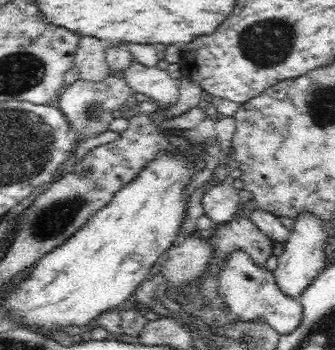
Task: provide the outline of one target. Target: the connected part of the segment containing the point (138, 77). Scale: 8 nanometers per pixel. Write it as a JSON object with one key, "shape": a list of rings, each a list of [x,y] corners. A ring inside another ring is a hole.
{"shape":[[[136,62],[127,70],[121,70],[118,75],[122,76],[133,93],[138,92],[151,97],[160,108],[173,106],[178,101],[179,81],[157,66],[150,67]]]}

